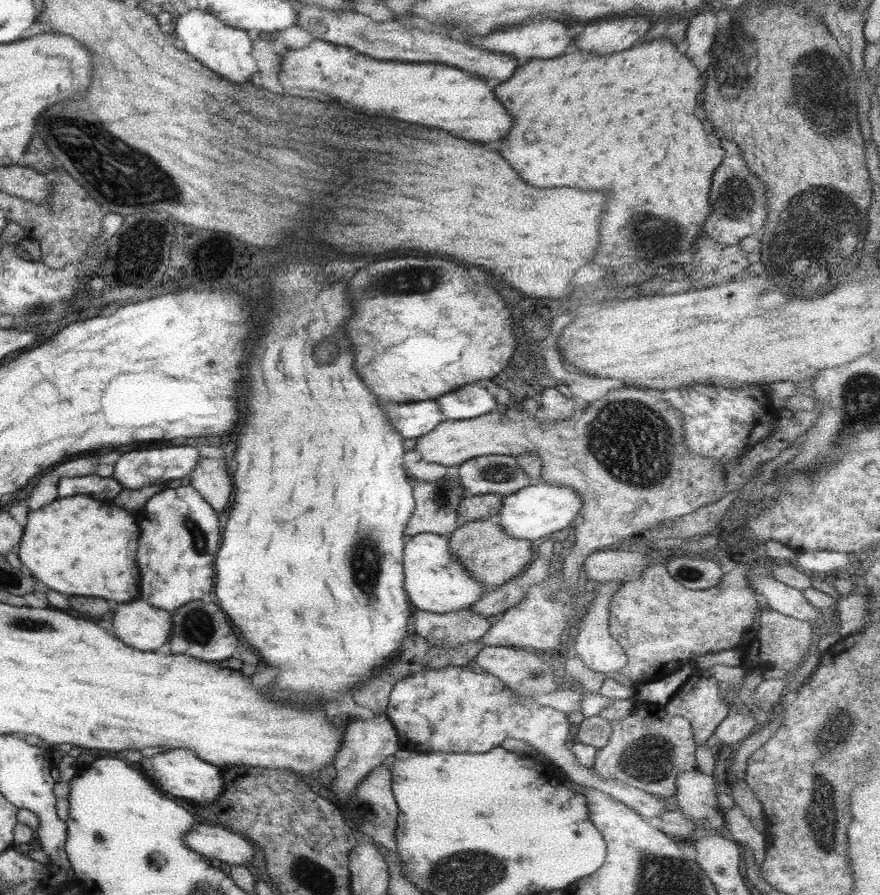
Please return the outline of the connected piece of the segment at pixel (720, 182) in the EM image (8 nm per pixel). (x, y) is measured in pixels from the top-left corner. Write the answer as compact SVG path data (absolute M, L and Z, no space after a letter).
M741 154L725 156L719 168L713 172L711 192L709 192L709 215L703 223L703 233L716 243L737 245L741 238L759 230L765 222L765 187L763 183L745 167Z

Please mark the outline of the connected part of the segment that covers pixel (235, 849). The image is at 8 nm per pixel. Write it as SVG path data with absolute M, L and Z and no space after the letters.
M204 822L192 827L182 838L190 850L207 859L216 858L223 865L249 864L255 852L248 840Z

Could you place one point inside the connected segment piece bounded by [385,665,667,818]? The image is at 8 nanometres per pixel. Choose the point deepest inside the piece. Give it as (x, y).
(452, 709)

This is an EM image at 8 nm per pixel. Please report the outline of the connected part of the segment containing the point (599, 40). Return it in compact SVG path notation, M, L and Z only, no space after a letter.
M643 16L595 22L581 28L579 34L571 40L571 44L575 46L575 50L591 50L595 54L613 54L633 46L633 42L647 32L651 23Z

